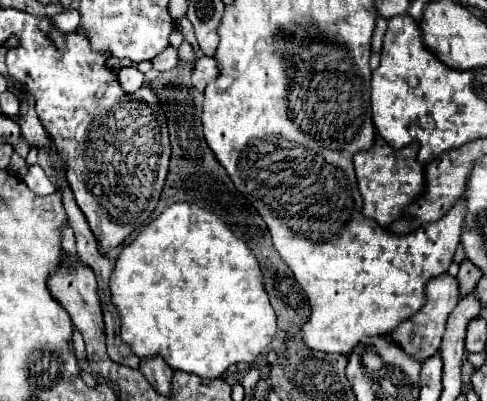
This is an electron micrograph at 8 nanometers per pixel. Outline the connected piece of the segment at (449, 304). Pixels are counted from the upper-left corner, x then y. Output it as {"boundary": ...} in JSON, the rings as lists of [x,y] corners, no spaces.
{"boundary":[[[440,275],[434,281],[430,281],[426,285],[426,303],[424,307],[414,313],[410,319],[406,319],[406,323],[400,323],[392,333],[388,333],[388,337],[400,345],[410,357],[414,357],[416,361],[426,361],[428,357],[432,357],[442,341],[444,335],[444,327],[446,327],[446,319],[452,313],[452,309],[456,307],[456,303],[460,301],[460,291],[458,291],[458,281],[456,277],[450,275]]]}

